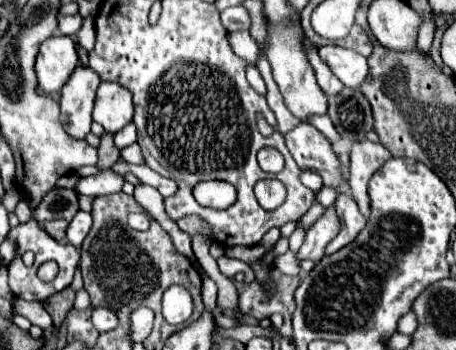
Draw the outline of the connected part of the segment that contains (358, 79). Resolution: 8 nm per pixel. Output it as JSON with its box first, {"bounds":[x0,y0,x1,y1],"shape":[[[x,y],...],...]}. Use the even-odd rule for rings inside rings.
{"bounds":[319,44,369,88],"shape":[[[327,44],[319,48],[319,56],[323,58],[323,62],[329,64],[333,74],[349,88],[359,88],[369,76],[367,60],[347,48]]]}

